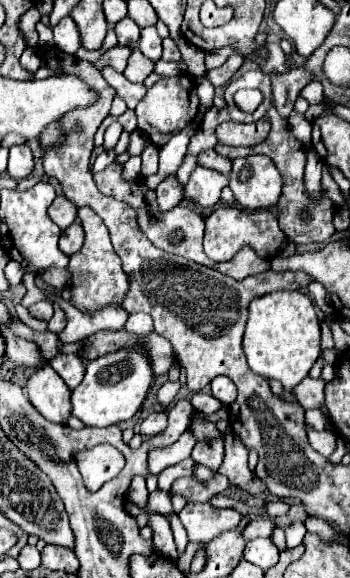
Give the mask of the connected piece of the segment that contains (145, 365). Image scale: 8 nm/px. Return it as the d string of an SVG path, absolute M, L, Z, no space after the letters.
M120 348L108 356L86 364L86 376L82 384L72 390L70 414L84 422L84 426L106 428L122 420L130 420L142 406L152 382L150 360L142 348Z

